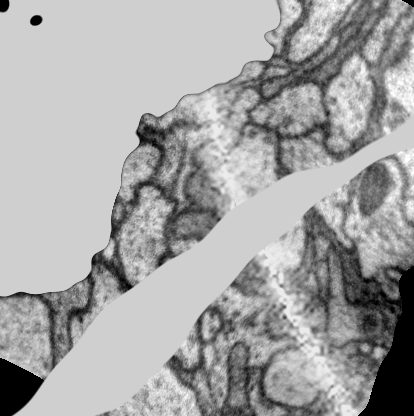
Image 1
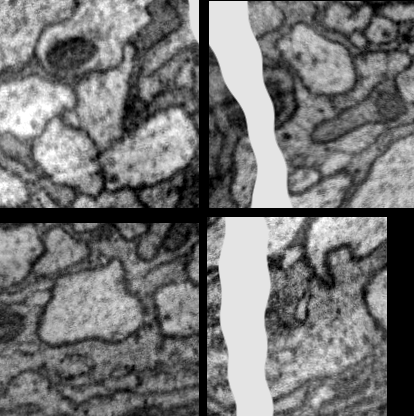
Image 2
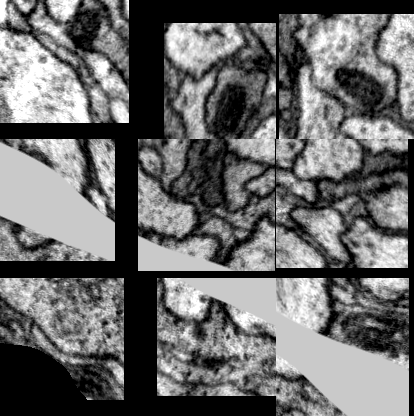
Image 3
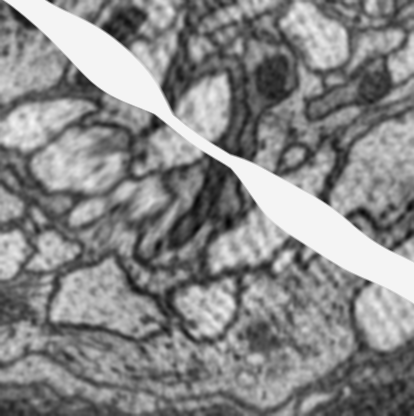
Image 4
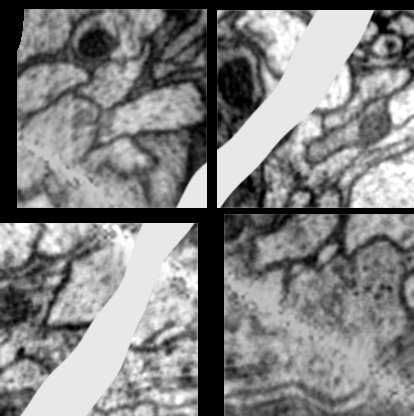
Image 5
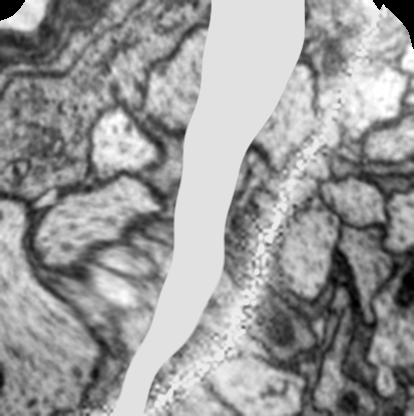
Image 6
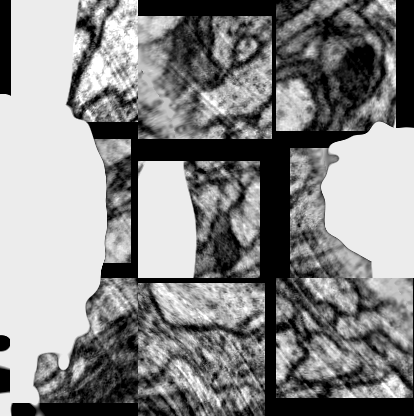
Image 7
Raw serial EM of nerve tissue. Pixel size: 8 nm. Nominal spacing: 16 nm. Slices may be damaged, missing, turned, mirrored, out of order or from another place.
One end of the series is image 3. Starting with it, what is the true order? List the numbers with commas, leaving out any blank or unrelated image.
3, 6, 2, 1, 7, 5, 4

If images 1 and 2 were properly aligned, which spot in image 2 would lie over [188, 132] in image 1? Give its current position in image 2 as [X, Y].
[133, 276]

